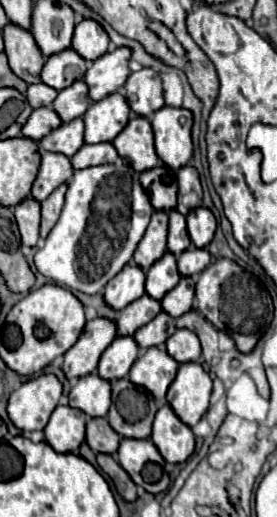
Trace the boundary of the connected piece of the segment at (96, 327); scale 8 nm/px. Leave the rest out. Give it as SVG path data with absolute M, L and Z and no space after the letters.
M94 317L86 321L78 341L64 353L62 371L68 379L84 377L92 373L100 361L104 349L116 337L116 323L106 317Z

